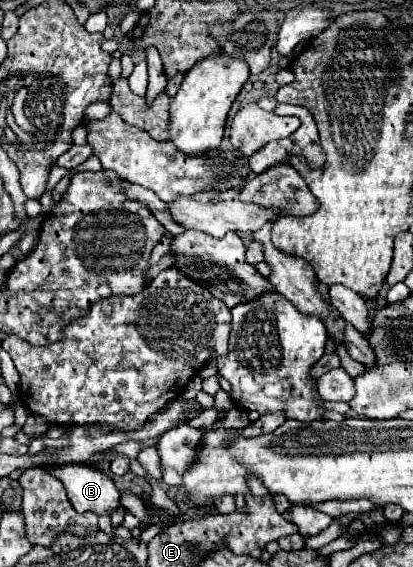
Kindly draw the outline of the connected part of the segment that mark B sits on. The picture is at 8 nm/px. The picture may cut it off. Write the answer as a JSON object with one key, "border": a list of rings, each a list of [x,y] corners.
{"border":[[[54,458],[46,460],[44,468],[64,484],[76,512],[96,512],[100,516],[112,514],[112,510],[118,508],[120,492],[102,470],[84,462],[60,462]]]}

